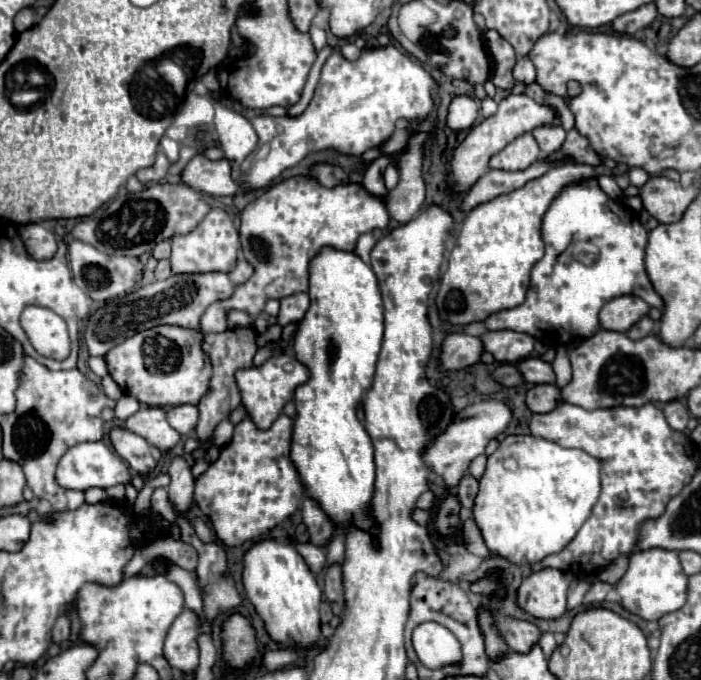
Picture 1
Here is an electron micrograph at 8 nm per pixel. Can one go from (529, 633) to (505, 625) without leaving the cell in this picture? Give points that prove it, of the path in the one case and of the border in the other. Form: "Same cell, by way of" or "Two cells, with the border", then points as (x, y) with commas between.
Same cell, by way of (518, 631)

